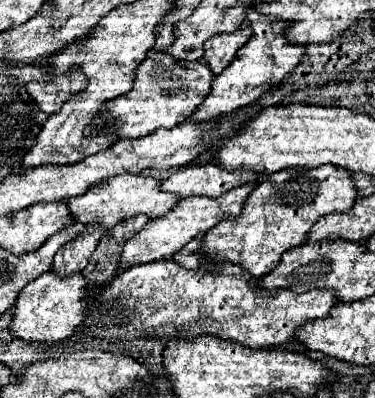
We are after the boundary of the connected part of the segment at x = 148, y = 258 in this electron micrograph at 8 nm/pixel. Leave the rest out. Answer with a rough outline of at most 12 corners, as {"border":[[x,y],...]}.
{"border":[[259,181],[179,199],[123,249],[121,267],[169,259],[241,215]]}

